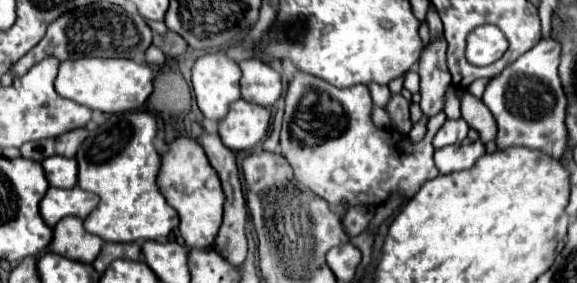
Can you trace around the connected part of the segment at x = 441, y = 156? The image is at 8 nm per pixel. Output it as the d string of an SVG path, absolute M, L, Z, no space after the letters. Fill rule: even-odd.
M464 140L462 144L450 144L442 150L436 150L434 164L440 174L450 174L450 172L470 168L484 152L486 150L480 140L476 140L476 142Z

